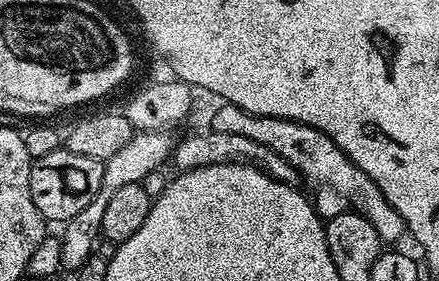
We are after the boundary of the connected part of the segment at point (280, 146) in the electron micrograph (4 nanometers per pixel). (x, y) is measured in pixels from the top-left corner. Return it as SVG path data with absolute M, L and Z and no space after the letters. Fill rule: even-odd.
M223 102L215 110L215 115L209 124L212 131L227 131L237 136L248 137L249 140L263 144L272 149L277 156L284 157L295 169L296 175L303 178L315 189L313 201L315 211L319 217L326 220L346 214L352 208L354 213L365 216L373 228L377 228L379 239L385 244L395 244L402 234L408 233L407 225L401 220L397 208L385 200L381 188L373 184L373 180L341 148L337 146L324 130L318 130L315 126L301 124L294 120L274 118L273 116L257 116L253 112L247 112L245 108L237 108L232 102Z

